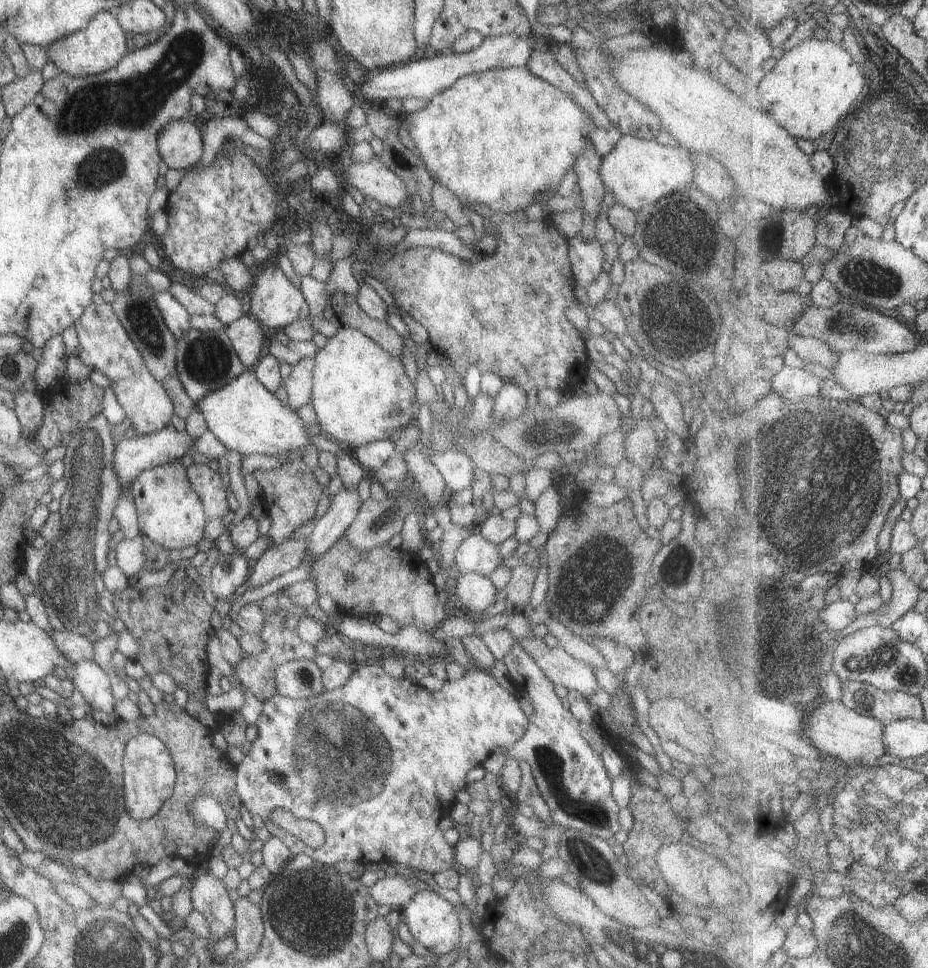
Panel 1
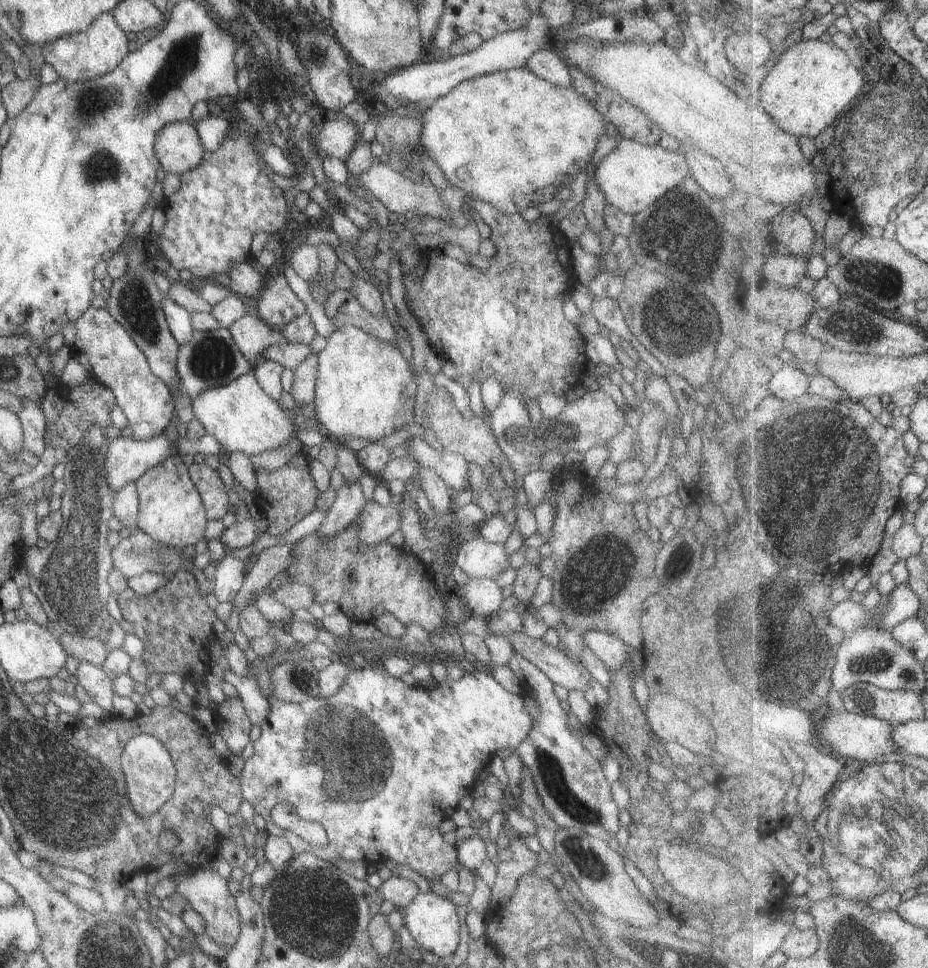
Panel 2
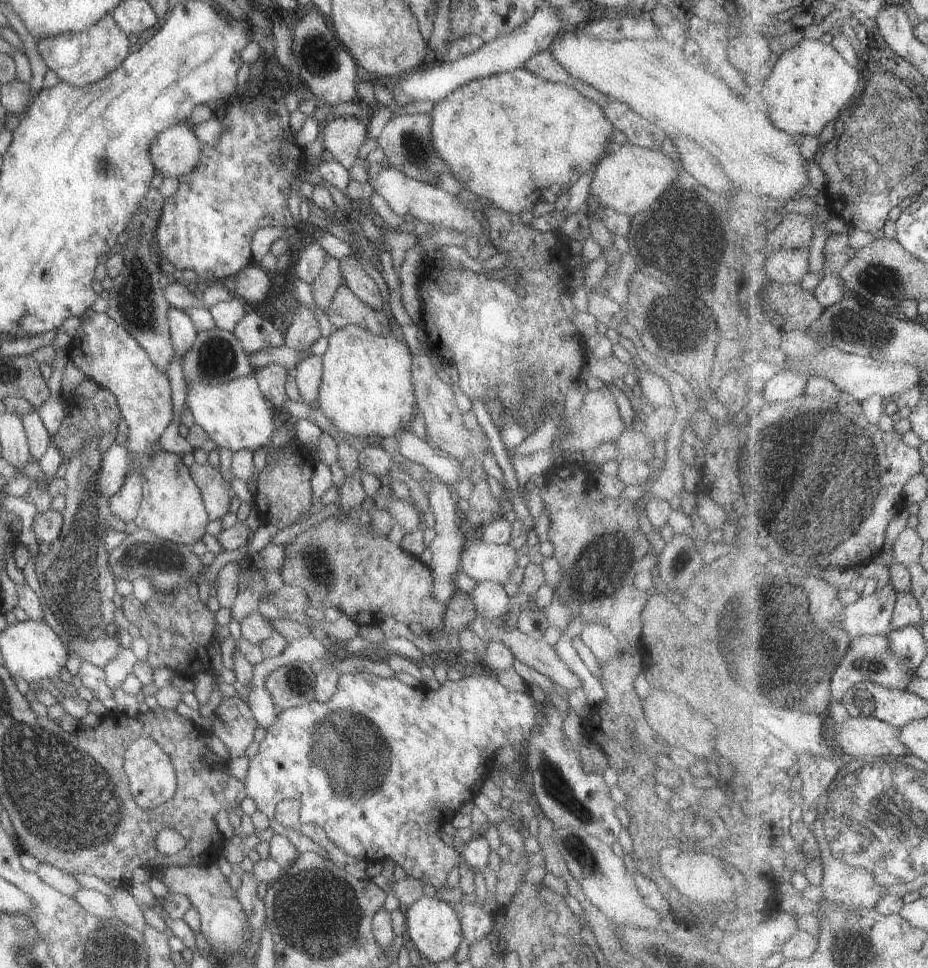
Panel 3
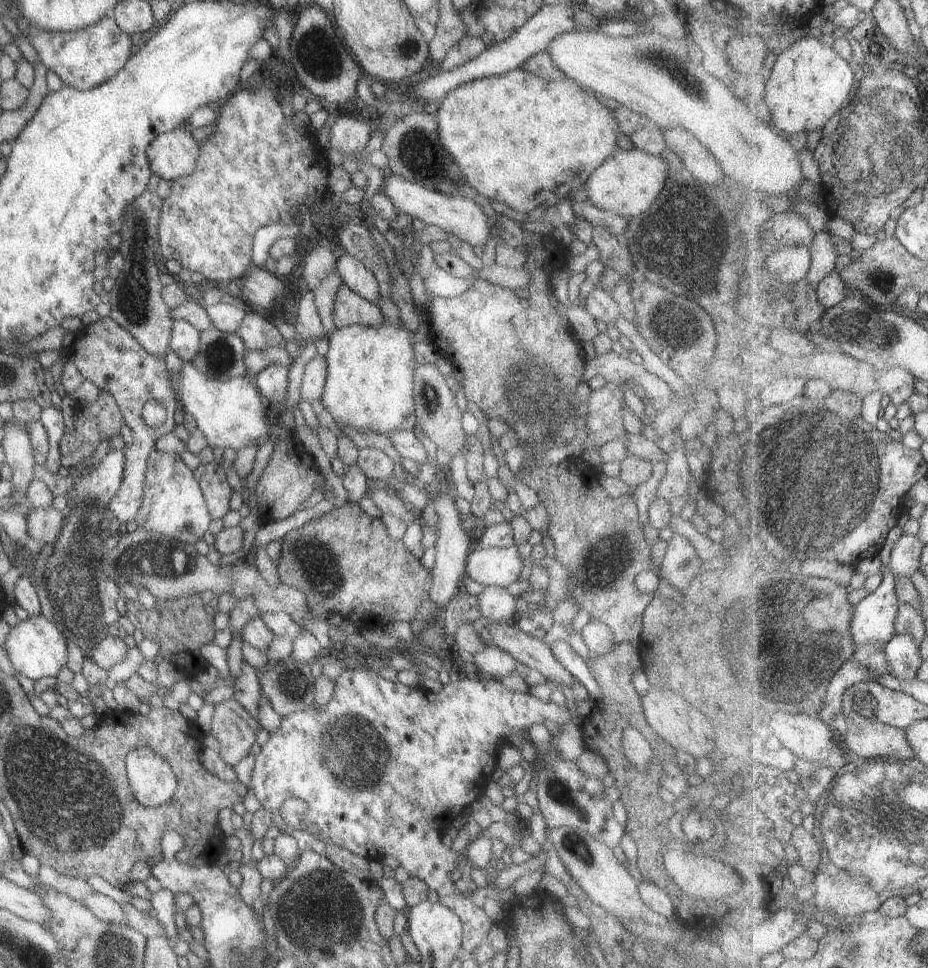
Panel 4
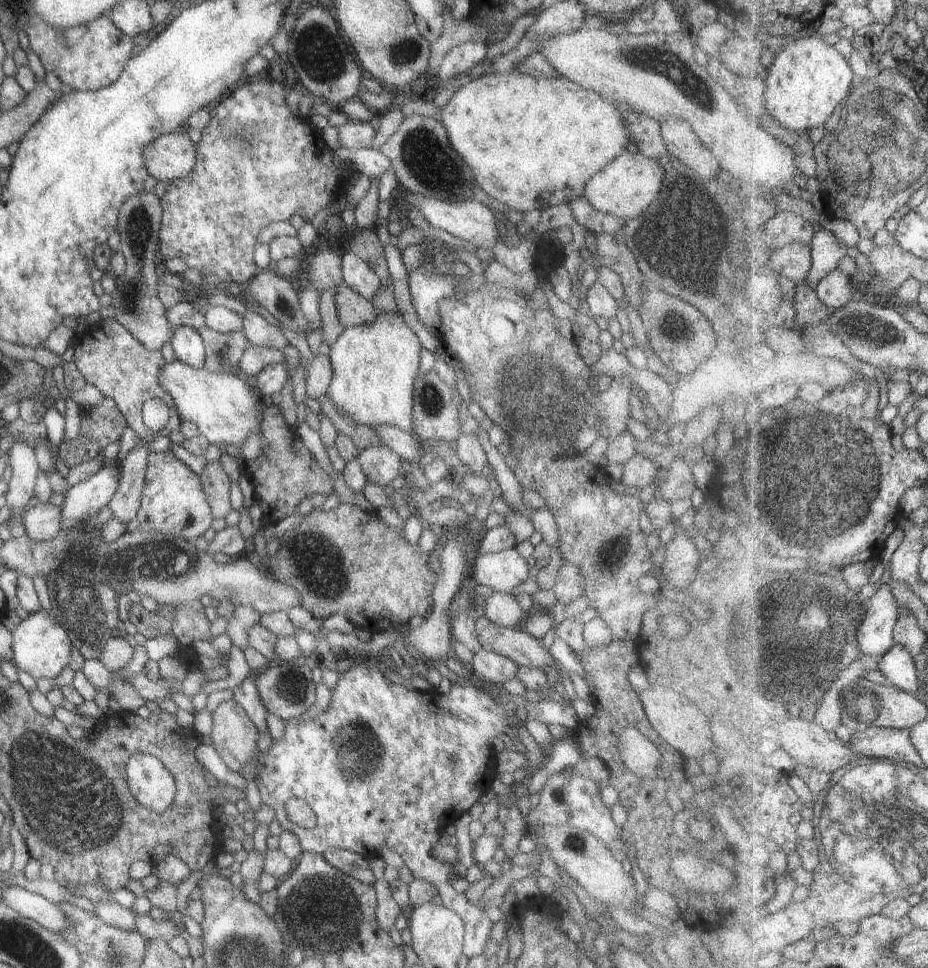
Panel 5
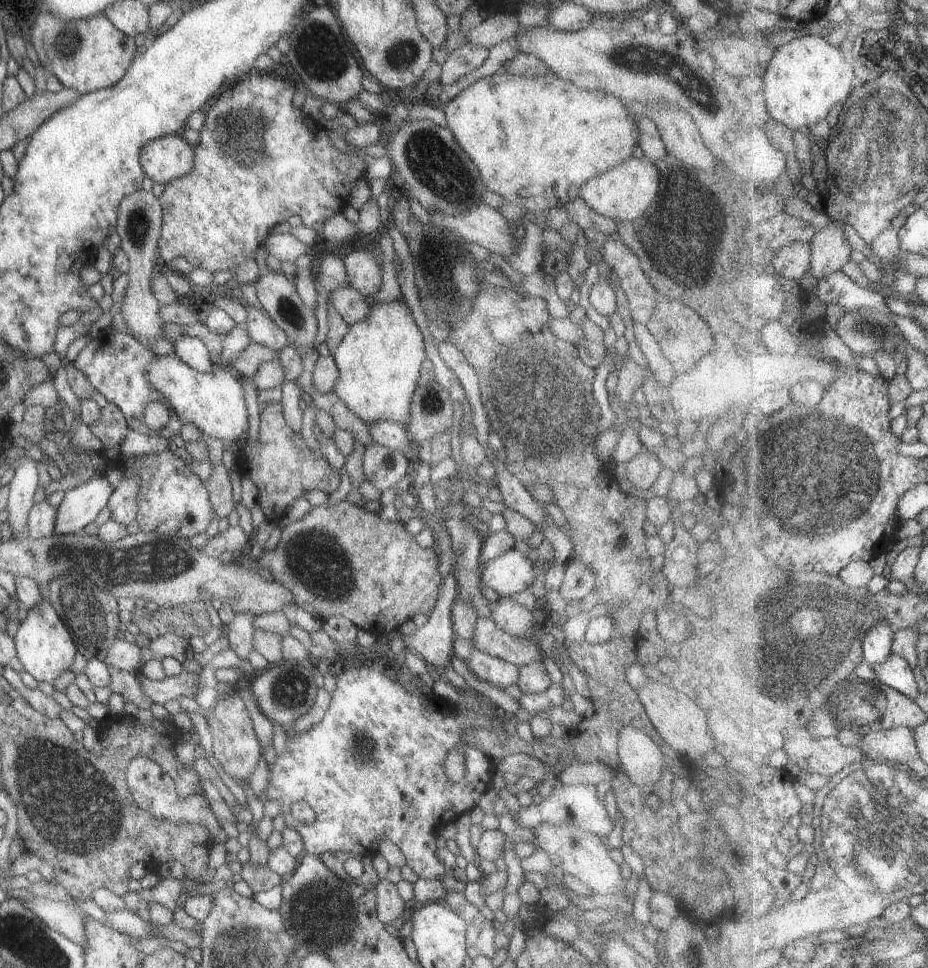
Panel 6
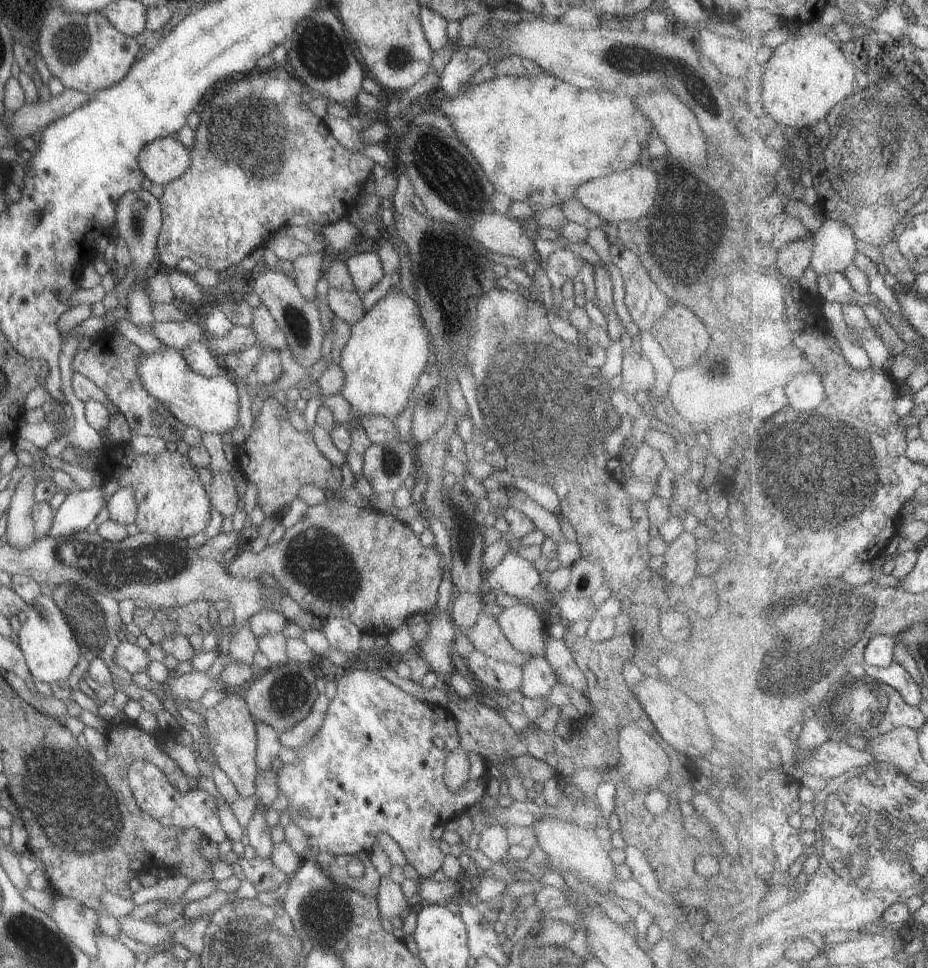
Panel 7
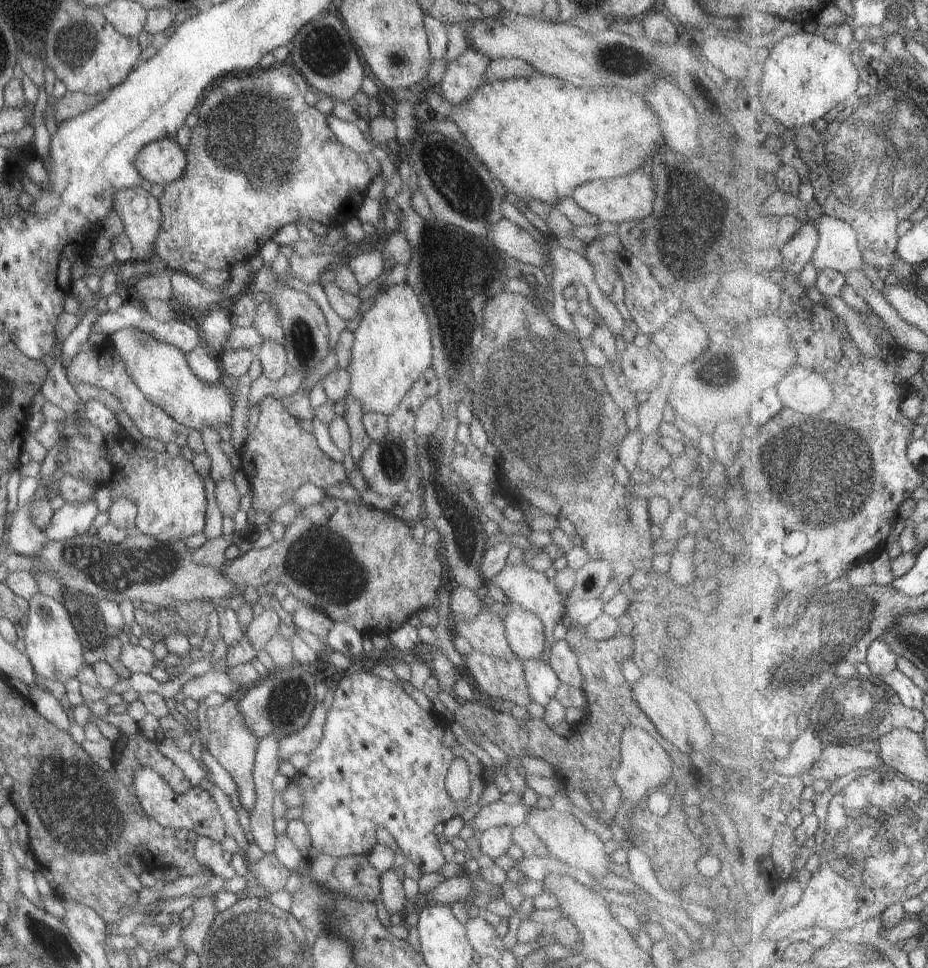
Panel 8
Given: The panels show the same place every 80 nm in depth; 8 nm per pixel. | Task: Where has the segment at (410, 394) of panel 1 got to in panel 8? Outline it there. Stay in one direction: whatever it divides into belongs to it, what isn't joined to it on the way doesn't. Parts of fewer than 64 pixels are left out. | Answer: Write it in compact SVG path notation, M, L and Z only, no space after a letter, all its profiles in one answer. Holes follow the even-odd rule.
M405 282L377 290L372 300L369 308L362 313L357 328L353 330L350 361L345 369L350 376L347 397L361 403L364 412L373 411L388 415L399 404L413 382L430 367L431 325L417 295Z

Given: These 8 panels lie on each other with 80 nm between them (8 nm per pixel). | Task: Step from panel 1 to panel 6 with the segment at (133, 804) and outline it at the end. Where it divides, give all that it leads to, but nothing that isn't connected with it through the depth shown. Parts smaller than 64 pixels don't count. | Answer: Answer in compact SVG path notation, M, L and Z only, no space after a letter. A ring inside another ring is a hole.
M133 757L126 766L124 777L126 780L126 787L131 793L135 804L144 811L147 811L152 817L156 819L165 819L176 822L197 823L207 828L211 840L214 843L224 844L227 840L223 829L217 818L211 813L209 803L205 798L204 793L186 796L180 799L174 791L174 780L165 774L161 767L147 757Z

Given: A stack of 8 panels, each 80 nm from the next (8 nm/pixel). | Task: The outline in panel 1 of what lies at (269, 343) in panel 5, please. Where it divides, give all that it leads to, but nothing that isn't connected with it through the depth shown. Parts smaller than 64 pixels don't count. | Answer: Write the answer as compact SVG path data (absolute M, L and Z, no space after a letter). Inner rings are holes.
M242 315L227 324L223 332L245 371L252 369L263 353L263 340L268 335L272 337L270 332L264 331L263 327L248 315Z

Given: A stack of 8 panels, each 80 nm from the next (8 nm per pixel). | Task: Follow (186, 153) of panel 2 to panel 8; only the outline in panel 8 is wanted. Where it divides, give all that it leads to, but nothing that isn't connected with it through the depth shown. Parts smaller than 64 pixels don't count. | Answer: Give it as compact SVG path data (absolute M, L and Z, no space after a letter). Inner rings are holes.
M163 137L149 142L134 156L135 170L150 184L164 187L181 176L186 156L173 137Z

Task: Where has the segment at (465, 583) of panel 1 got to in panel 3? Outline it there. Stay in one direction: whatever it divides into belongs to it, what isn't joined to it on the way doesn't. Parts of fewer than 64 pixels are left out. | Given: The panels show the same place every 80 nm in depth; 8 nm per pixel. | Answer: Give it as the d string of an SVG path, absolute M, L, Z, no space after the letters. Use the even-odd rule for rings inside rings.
M493 581L476 582L468 594L476 614L488 621L500 621L509 612L509 597L502 585Z

